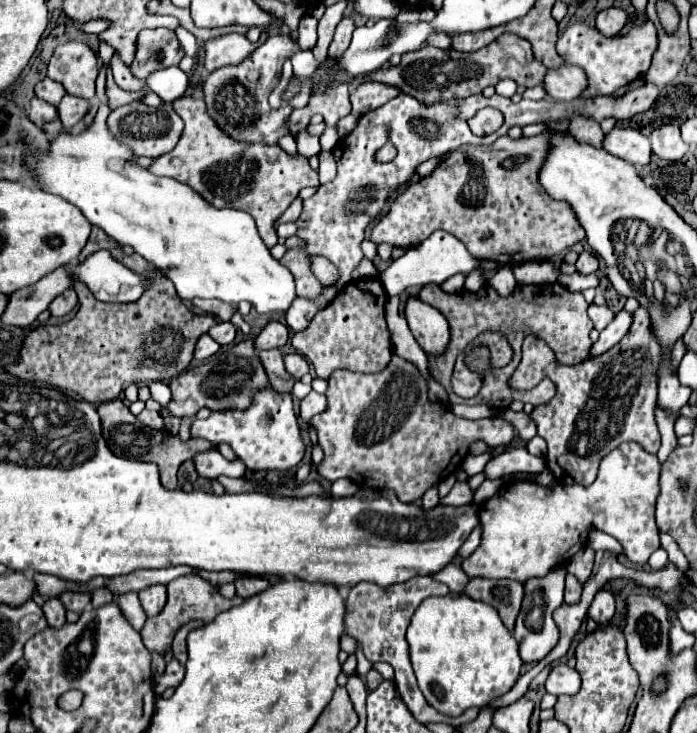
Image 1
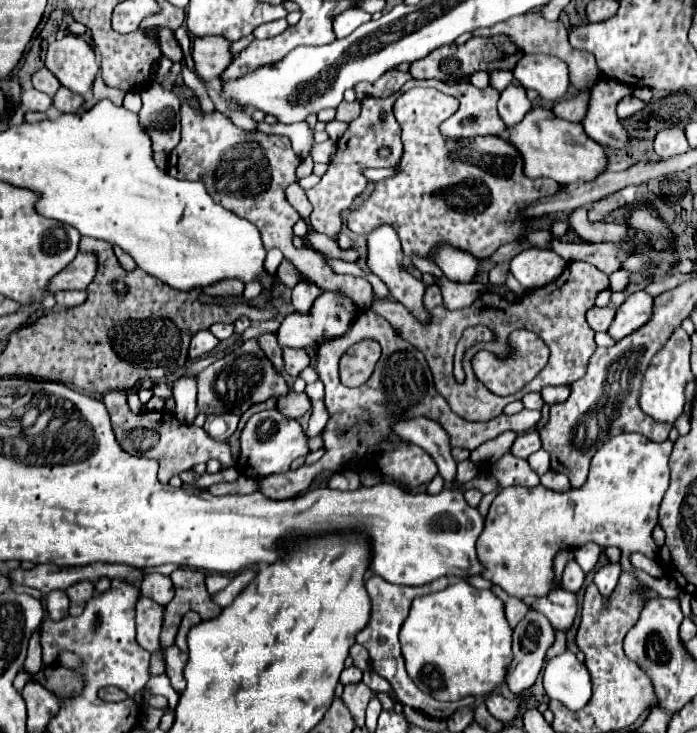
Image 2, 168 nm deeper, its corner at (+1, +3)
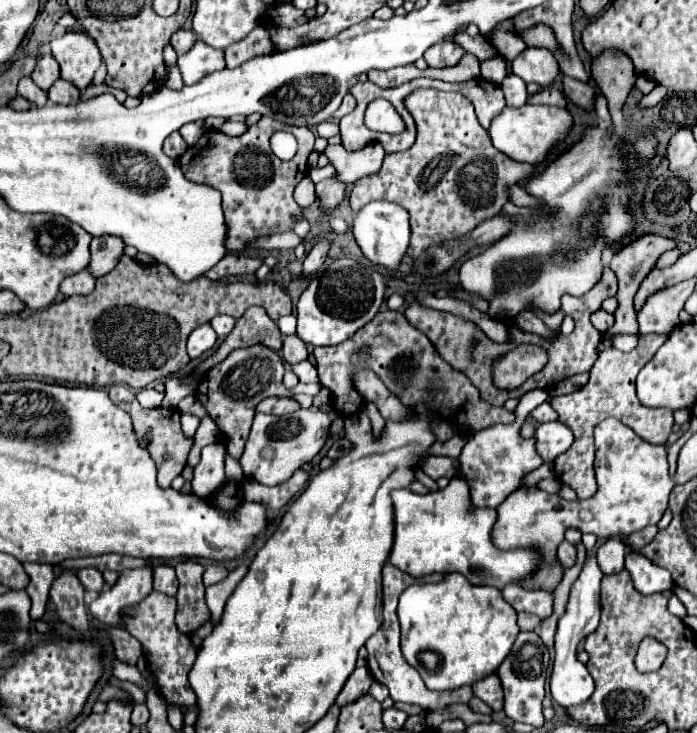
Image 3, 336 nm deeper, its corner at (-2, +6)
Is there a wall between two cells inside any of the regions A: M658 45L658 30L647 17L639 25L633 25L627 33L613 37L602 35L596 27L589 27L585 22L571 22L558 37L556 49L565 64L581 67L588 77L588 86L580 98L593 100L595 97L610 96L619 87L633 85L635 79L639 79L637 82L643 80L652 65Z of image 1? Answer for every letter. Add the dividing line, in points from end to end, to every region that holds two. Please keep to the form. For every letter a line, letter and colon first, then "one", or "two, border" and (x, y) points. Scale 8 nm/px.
A: one

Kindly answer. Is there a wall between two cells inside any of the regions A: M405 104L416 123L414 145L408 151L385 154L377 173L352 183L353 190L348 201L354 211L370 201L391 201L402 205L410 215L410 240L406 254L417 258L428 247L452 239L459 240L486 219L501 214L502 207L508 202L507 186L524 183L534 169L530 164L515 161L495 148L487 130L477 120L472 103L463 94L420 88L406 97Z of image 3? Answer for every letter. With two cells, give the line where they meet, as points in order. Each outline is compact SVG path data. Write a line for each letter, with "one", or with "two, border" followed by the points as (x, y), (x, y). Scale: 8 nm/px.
A: one

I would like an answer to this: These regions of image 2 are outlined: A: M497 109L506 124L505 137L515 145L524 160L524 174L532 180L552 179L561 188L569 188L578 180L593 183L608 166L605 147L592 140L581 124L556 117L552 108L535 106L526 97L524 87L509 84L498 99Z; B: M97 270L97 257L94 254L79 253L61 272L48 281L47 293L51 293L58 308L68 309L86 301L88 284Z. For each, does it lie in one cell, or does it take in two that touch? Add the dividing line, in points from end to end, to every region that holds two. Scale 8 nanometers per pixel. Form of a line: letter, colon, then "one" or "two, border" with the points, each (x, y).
A: two, border (534, 106), (517, 123), (507, 127)
B: two, border (84, 291), (60, 290), (53, 295)

